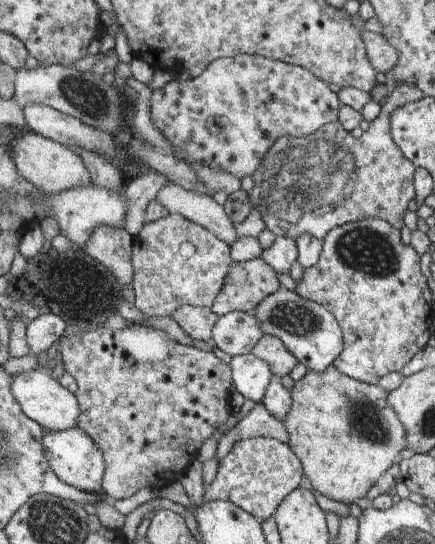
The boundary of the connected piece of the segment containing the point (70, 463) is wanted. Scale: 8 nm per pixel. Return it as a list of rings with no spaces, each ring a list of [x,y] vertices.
[[[76,426],[65,430],[48,430],[43,439],[43,449],[46,451],[50,467],[54,468],[59,479],[86,493],[102,492],[102,482],[106,474],[105,456],[82,428]]]

